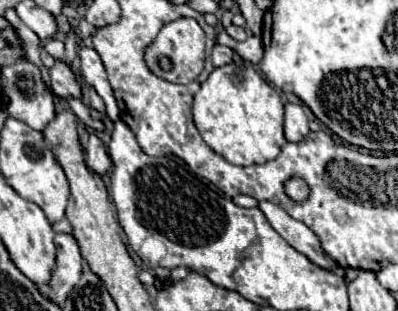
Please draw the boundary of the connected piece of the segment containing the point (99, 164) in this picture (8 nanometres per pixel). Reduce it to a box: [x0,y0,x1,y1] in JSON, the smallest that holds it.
[85,135,113,177]

